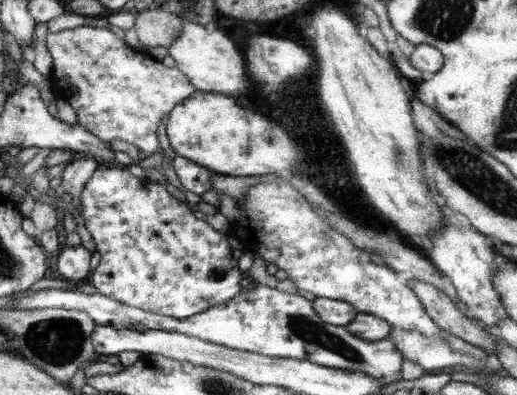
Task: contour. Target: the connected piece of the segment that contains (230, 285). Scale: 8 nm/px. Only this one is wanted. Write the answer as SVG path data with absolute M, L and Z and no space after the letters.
M104 163L82 188L79 203L84 227L91 233L96 251L101 255L100 263L89 279L99 294L130 307L176 319L197 316L242 294L240 281L244 273L237 266L237 258L232 259L232 247L226 235L212 229L206 220L196 219L190 207L176 197L170 197L162 184L154 183L146 176L135 177L122 164Z

